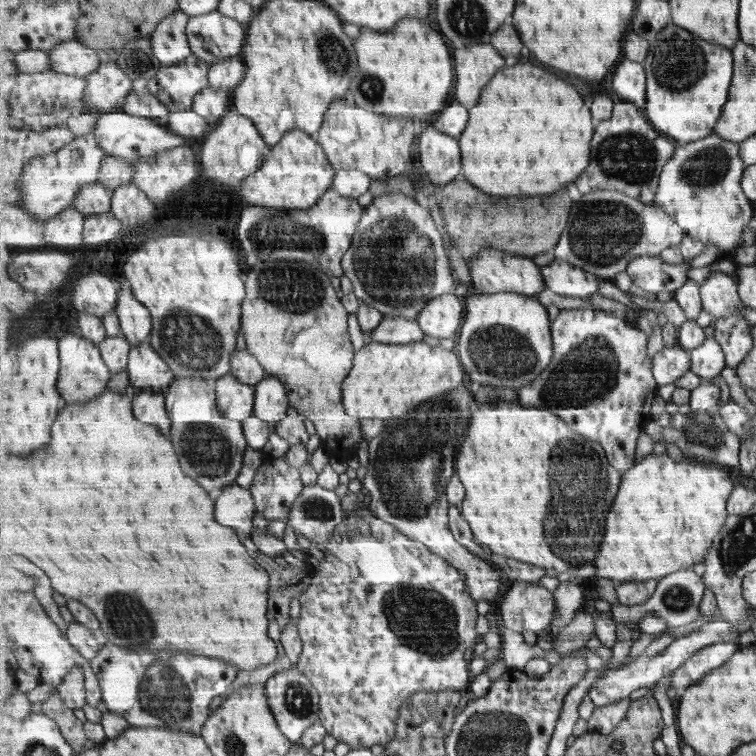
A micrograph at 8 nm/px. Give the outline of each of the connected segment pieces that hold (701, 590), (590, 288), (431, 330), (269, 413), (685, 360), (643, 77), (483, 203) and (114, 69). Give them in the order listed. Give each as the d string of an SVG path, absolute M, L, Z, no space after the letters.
M683 569L674 574L665 576L659 580L658 587L649 602L644 605L635 605L629 610L631 620L640 620L648 613L654 613L665 619L668 626L685 626L695 622L701 616L701 602L705 596L707 586L705 586L704 578L695 574L692 569Z
M555 260L547 266L541 266L541 273L547 281L547 288L561 296L589 298L601 288L599 275L567 261Z
M453 293L431 299L417 320L421 330L435 338L453 338L465 322L466 304Z
M267 375L255 388L254 414L269 423L269 431L275 433L274 425L287 417L291 405L289 392L285 384L272 375Z
M664 346L652 357L653 374L660 386L676 384L679 378L691 370L690 351L681 346L669 348Z
M625 60L611 77L613 90L622 101L645 107L648 102L648 76L644 63Z
M457 178L441 192L441 208L445 208L447 231L460 249L466 262L473 260L485 248L495 248L511 254L526 254L531 259L555 250L570 221L575 216L574 201L567 190L542 198L493 198L470 183L467 178Z
M117 61L102 63L95 72L85 76L88 80L85 103L99 113L119 109L127 96L138 86Z

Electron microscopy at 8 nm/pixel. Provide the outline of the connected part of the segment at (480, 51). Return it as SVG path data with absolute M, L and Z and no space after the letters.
M475 43L461 47L455 52L457 70L455 70L454 100L468 109L479 104L481 92L493 80L493 76L506 66L505 58L493 46L493 43Z

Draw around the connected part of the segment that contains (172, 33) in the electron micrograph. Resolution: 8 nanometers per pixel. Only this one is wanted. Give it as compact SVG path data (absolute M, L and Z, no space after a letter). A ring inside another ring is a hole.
M181 11L167 16L152 34L151 45L162 65L173 66L192 55L187 37L190 17Z

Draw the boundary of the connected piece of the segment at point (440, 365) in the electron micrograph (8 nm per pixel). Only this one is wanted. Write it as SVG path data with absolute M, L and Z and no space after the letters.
M366 342L356 352L354 365L345 378L343 404L353 418L398 419L411 416L417 406L457 390L465 382L465 369L456 350L444 350L440 345L431 346L427 342L407 344L385 344Z

